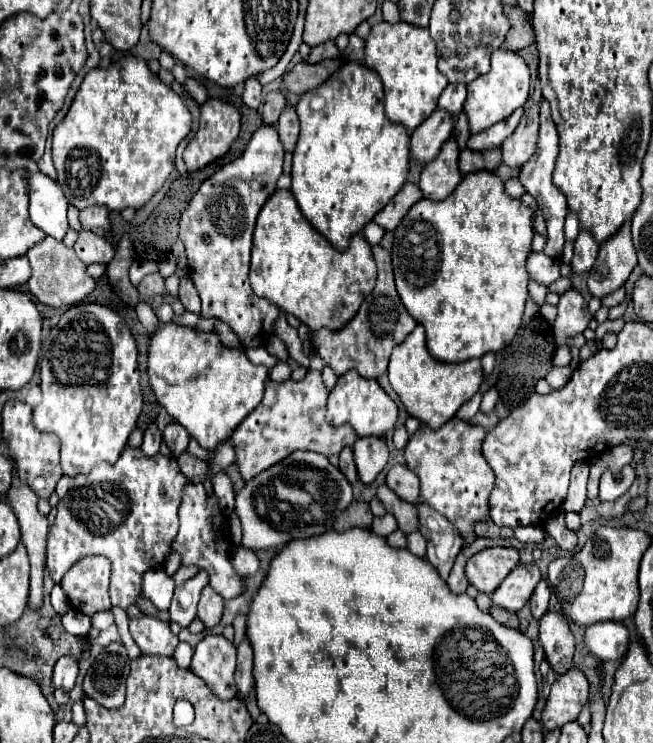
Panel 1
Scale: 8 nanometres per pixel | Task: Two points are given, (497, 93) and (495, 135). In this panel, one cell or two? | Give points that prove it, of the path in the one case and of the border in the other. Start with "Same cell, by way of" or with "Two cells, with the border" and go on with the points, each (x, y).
Two cells, with the border (471, 133), (477, 134), (482, 132), (482, 130), (505, 120), (516, 110), (524, 107)

